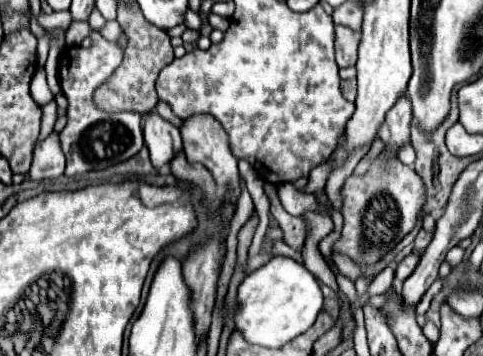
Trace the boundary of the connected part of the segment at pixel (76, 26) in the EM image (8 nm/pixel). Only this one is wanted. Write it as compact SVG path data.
M84 21L84 23L72 23L66 31L66 45L80 45L84 37L90 35L90 25Z

